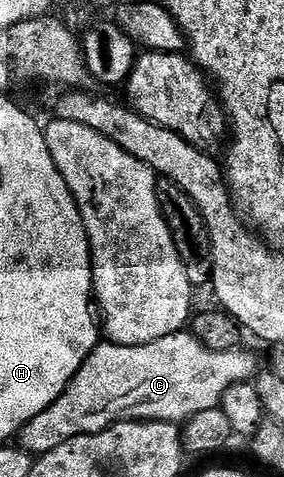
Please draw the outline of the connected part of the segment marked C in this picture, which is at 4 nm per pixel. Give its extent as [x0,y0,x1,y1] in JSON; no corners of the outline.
[21,329,260,457]

